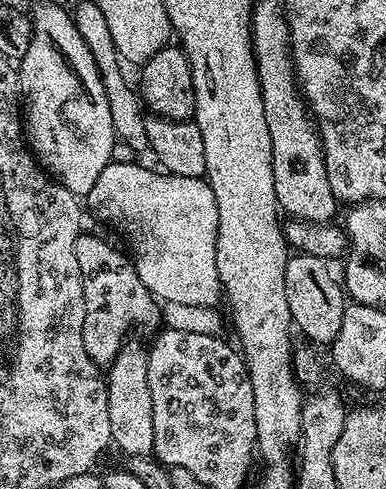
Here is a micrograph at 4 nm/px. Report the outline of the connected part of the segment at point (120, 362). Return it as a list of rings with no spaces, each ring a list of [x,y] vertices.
[[[127,341],[116,353],[114,362],[105,372],[108,393],[108,425],[113,446],[123,451],[123,456],[153,456],[152,437],[152,392],[148,390],[147,352],[144,347]]]

